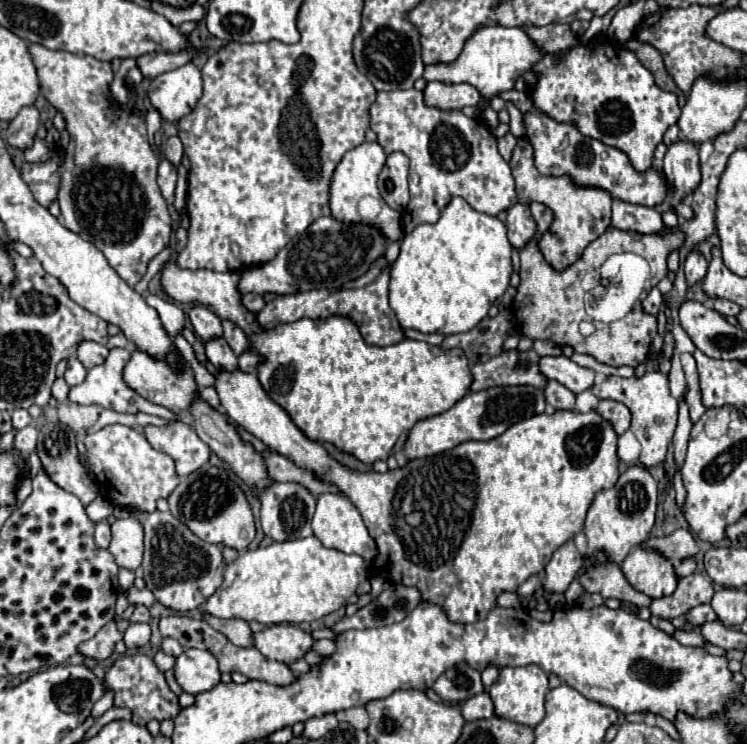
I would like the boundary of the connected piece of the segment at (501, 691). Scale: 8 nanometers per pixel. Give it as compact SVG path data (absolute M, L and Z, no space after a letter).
M537 665L527 667L503 667L499 679L491 685L489 695L495 703L495 715L501 719L509 719L513 723L521 723L527 727L535 727L545 717L545 695L549 691L547 673L543 673Z

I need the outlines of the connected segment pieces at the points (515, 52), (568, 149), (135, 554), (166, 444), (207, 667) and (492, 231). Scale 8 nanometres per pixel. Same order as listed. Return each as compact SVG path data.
M483 27L465 43L457 61L451 65L427 65L423 79L443 83L471 83L481 93L483 101L491 101L499 93L511 91L517 77L539 63L543 55L543 49L521 27Z
M531 107L523 115L525 123L525 137L529 139L533 147L533 159L535 167L541 175L567 175L575 185L581 187L597 187L611 193L611 197L627 201L627 203L639 203L645 207L659 205L667 195L667 181L663 181L663 175L655 169L649 169L647 173L639 173L629 163L629 157L609 147L597 139L585 137L573 123L561 123L545 115L541 109Z
M133 517L117 519L111 525L111 545L107 549L119 567L135 571L143 559L143 527Z
M169 421L163 427L147 425L143 435L153 449L167 453L175 461L175 471L179 477L197 471L209 461L209 445L203 443L183 421Z
M185 649L175 659L173 673L185 693L201 693L213 689L221 681L215 657L203 649Z
M453 197L439 215L437 223L425 223L407 233L401 241L401 253L391 267L389 305L395 311L403 329L417 329L421 333L465 333L487 317L491 305L509 287L511 245L507 241L507 227L491 215L477 213L461 197Z

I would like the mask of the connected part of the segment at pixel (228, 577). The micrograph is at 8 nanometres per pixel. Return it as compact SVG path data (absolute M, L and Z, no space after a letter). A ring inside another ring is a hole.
M315 535L273 543L245 551L227 565L221 587L199 607L199 613L211 613L221 619L255 619L263 625L315 621L343 607L367 577L369 563L363 557L327 549Z

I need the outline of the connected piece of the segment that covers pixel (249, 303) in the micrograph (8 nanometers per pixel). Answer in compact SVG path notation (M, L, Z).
M247 293L247 295L243 295L243 305L245 305L249 311L259 313L259 311L263 309L265 301L263 301L263 297L257 295L257 293Z

